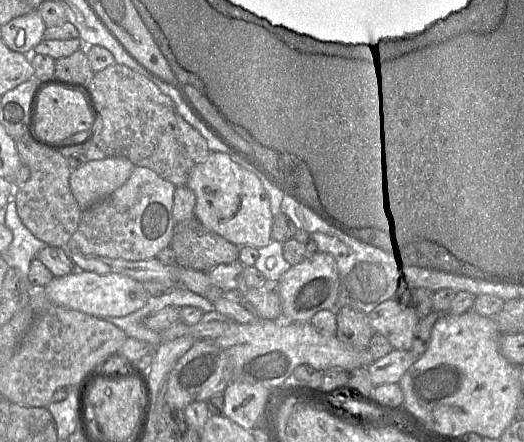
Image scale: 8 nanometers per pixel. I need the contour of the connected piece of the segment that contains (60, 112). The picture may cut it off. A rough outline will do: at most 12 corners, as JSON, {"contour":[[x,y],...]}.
{"contour":[[58,86],[38,100],[36,134],[61,144],[86,134],[94,117],[84,96]]}

